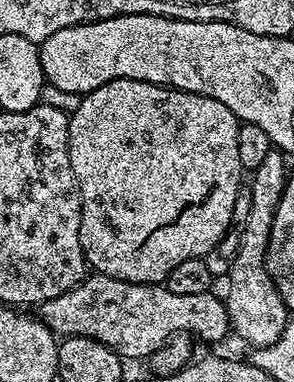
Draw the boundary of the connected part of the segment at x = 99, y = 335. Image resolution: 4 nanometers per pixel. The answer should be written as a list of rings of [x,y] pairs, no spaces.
[[[89,274],[74,288],[59,294],[59,298],[39,305],[39,318],[58,338],[86,336],[103,342],[126,361],[144,361],[178,334],[198,336],[209,344],[230,335],[224,299],[213,295],[212,291],[171,294],[171,290],[160,284],[132,284],[119,278]]]

